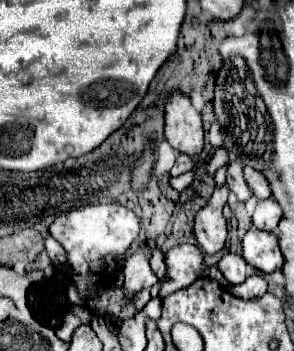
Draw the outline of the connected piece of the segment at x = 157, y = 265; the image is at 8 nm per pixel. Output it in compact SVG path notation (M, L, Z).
M149 239L146 242L146 245L152 250L152 258L150 258L152 272L158 276L158 280L164 280L164 276L166 276L166 262L164 262L164 254L158 250L152 239Z

